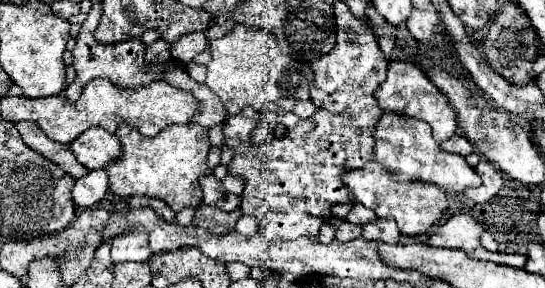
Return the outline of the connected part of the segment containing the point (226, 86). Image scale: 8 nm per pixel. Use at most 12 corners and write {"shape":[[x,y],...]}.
{"shape":[[274,32],[212,40],[206,86],[228,114],[310,96],[310,64]]}

